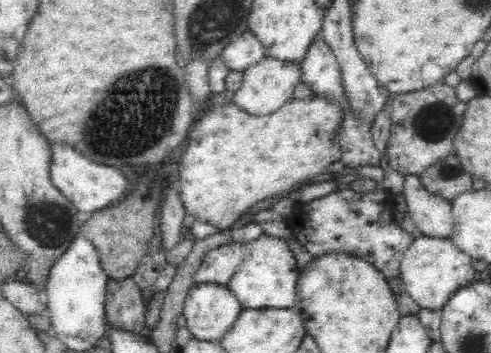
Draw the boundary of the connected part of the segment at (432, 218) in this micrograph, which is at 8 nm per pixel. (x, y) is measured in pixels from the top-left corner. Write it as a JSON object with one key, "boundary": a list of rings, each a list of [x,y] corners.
{"boundary":[[[405,174],[403,192],[407,211],[423,236],[451,240],[455,224],[451,201],[428,192],[422,187],[418,174]]]}

